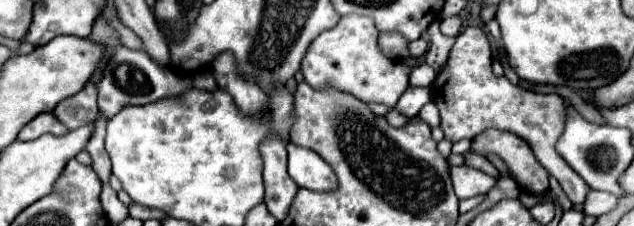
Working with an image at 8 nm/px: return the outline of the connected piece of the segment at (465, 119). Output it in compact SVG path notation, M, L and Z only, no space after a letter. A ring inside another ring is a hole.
M466 28L462 34L458 34L444 70L430 84L430 94L436 106L440 108L440 128L444 130L444 138L448 138L450 142L458 142L462 138L472 140L490 128L514 132L530 144L538 162L560 182L570 202L574 206L584 204L590 186L556 154L554 148L556 140L564 130L564 100L558 94L528 92L520 86L514 86L508 78L494 76L492 48L486 34L480 28Z

